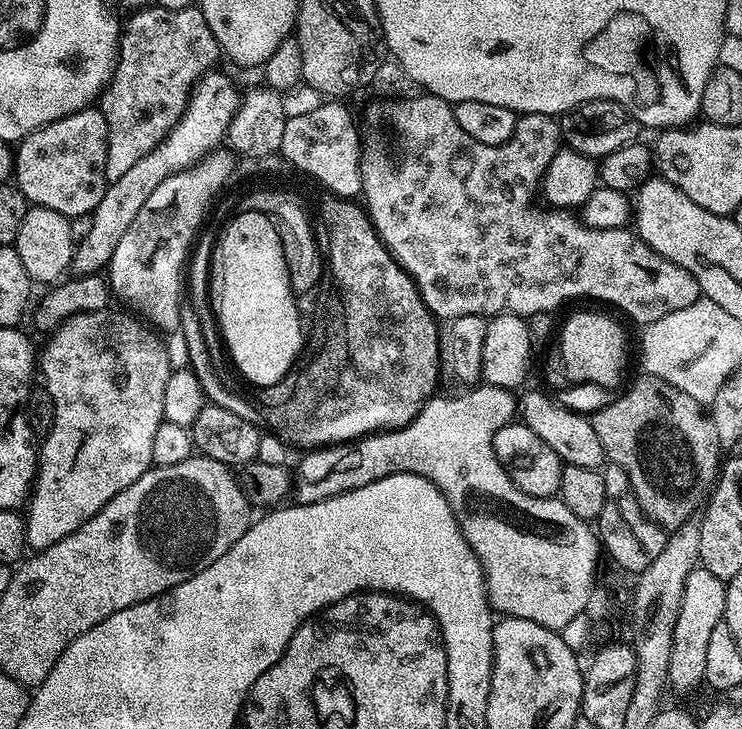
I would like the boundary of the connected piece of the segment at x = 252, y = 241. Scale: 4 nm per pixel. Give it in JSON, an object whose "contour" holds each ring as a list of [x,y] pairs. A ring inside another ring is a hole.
{"contour":[[[237,211],[232,221],[224,228],[224,233],[218,236],[218,258],[220,254],[220,280],[224,285],[220,288],[220,312],[218,308],[218,318],[220,314],[220,332],[223,347],[226,352],[232,355],[232,360],[236,363],[236,368],[252,384],[257,384],[257,389],[270,387],[274,382],[278,382],[295,364],[297,356],[302,351],[302,332],[300,336],[300,312],[296,309],[297,297],[291,288],[290,278],[288,277],[288,260],[283,256],[282,242],[279,238],[279,230],[271,216],[266,213]]]}

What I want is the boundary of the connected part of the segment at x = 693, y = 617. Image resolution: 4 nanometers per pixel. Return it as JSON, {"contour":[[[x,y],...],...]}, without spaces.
{"contour":[[[702,566],[696,567],[686,578],[686,586],[682,590],[682,610],[678,610],[678,622],[674,622],[674,646],[670,650],[670,666],[668,667],[668,684],[680,692],[688,692],[691,688],[701,687],[706,674],[706,646],[710,643],[710,633],[724,618],[726,606],[726,584],[710,570]]]}

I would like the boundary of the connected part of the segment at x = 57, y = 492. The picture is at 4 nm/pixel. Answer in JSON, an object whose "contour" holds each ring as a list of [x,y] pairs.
{"contour":[[[112,311],[80,312],[76,316],[71,316],[47,337],[48,345],[45,346],[44,353],[42,351],[39,353],[38,372],[39,375],[40,372],[44,375],[43,387],[54,402],[54,422],[52,429],[48,431],[47,436],[43,437],[42,443],[39,445],[36,478],[32,482],[32,490],[26,501],[28,512],[26,511],[24,533],[28,539],[27,547],[29,549],[49,548],[62,538],[74,534],[87,520],[94,518],[94,514],[98,514],[98,510],[102,510],[106,506],[106,502],[110,502],[110,498],[114,498],[114,494],[118,494],[122,490],[126,490],[126,486],[138,482],[138,478],[142,478],[142,474],[146,474],[149,468],[153,467],[154,430],[158,430],[158,426],[165,419],[162,410],[162,393],[166,390],[166,378],[170,378],[173,370],[161,337],[151,327],[145,326],[135,315],[119,316],[118,313]]]}

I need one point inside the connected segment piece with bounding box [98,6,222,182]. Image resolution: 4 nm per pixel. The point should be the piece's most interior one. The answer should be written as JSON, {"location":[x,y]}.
{"location":[162,54]}

